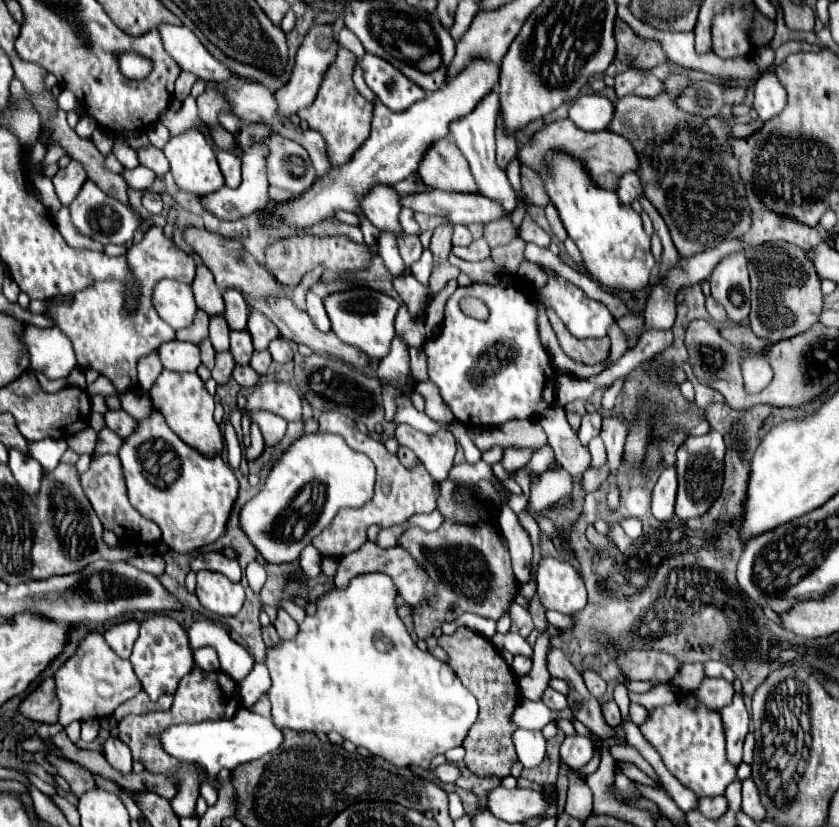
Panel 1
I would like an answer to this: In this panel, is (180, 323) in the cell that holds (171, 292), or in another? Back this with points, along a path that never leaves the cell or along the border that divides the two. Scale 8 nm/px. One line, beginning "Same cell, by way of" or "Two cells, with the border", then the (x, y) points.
Same cell, by way of (182, 306)

